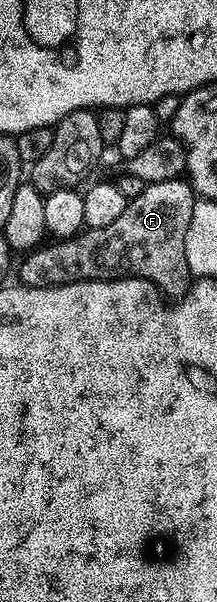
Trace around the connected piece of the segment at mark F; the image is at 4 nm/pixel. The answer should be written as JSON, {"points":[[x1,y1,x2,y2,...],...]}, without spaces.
{"points":[[181,177,179,179,171,179,170,181,158,181,157,183,149,183,142,189,138,197,129,199,125,211,118,216,112,224,106,225,102,229,88,229,76,236,75,239,68,239,65,241,55,242,52,246,41,246,33,252,29,252,23,259,21,265,19,262,18,271,20,267,19,282,25,287,61,287,62,285,70,285,71,283,81,283,82,281,102,281,107,279,144,279,147,283,153,283,160,292,165,296,183,297,187,295,189,287,194,282,194,276,191,269,186,265,186,229,190,229,190,217,194,214,194,205,197,201,197,194,192,189,192,184,188,182,187,178]]}

